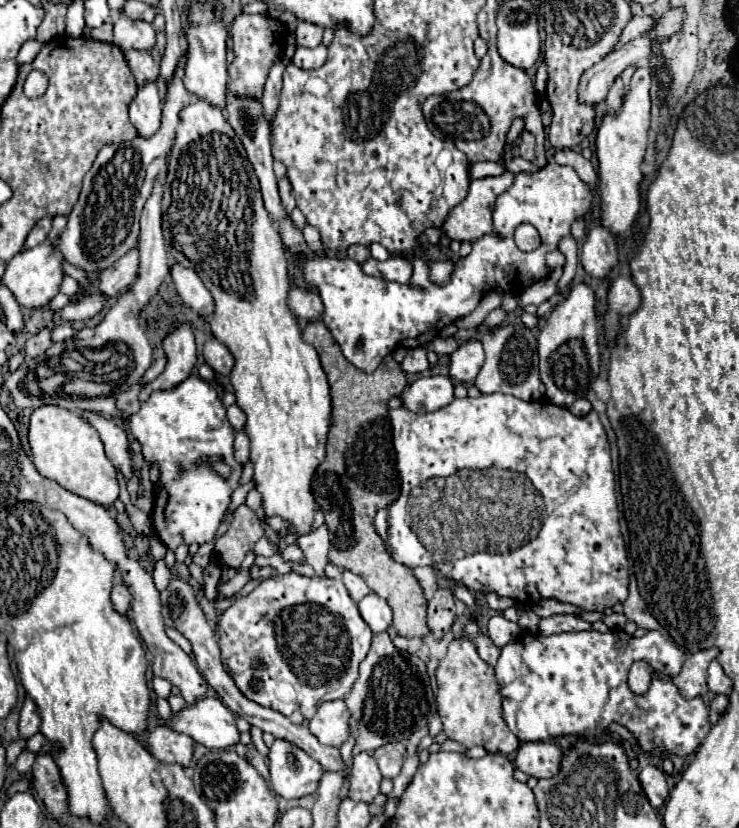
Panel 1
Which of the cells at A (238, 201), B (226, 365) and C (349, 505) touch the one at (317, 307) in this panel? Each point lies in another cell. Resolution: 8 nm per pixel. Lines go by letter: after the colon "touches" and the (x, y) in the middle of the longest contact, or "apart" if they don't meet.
A: touches (290, 307)
B: apart
C: touches (313, 320)

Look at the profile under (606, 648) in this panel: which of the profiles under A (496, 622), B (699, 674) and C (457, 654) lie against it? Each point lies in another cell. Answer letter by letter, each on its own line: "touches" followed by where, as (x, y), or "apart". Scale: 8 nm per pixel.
A: touches (511, 642)
B: touches (676, 685)
C: touches (500, 707)

